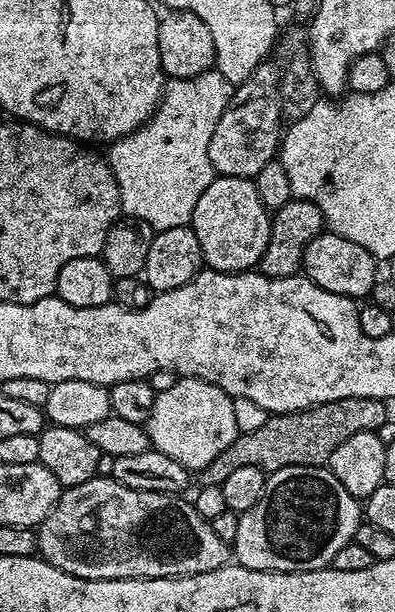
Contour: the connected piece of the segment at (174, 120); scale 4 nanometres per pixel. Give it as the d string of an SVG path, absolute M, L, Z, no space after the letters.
M217 69L206 70L201 76L192 78L172 78L164 85L163 97L159 99L159 109L144 126L139 126L131 134L110 143L105 157L111 166L119 189L119 209L128 218L136 218L152 226L156 232L169 228L191 225L193 208L201 200L201 192L209 188L216 178L215 169L209 160L209 140L217 132L217 120L225 116L235 97L235 86Z

